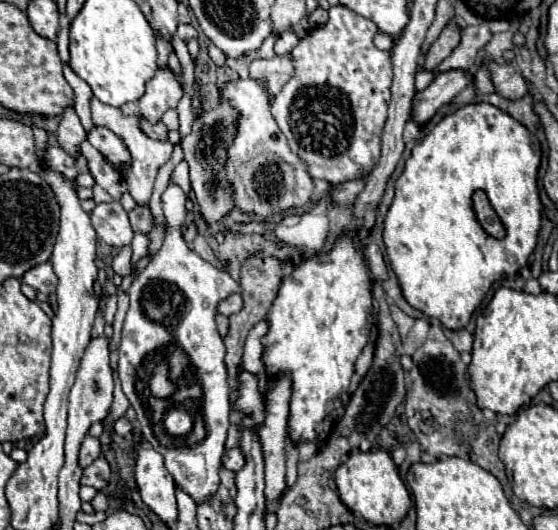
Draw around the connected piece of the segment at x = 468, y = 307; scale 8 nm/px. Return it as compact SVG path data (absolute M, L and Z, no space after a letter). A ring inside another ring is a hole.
M489 102L467 104L467 106L459 108L459 110L455 110L453 114L445 116L439 124L435 124L433 130L423 138L423 142L415 144L411 158L405 162L403 174L395 182L395 198L393 198L393 204L389 206L389 212L387 212L387 218L385 218L385 228L383 228L385 254L388 261L391 262L391 266L393 266L393 272L399 278L399 284L401 284L405 300L413 308L421 310L423 314L427 314L431 318L441 320L441 324L451 328L451 330L461 330L471 320L471 314L481 304L481 300L489 292L491 284L495 280L501 280L507 274L515 274L519 268L523 268L527 264L527 258L529 258L529 254L533 252L533 248L537 244L537 234L539 234L539 226L541 226L541 204L539 204L539 190L537 190L537 170L539 170L539 164L541 164L541 144L539 144L539 140L521 122L515 122L515 118L511 118L509 114L503 114L503 110L499 110L497 106L491 106ZM475 190L485 190L489 194L491 206L495 208L495 212L503 220L503 226L507 230L507 238L497 240L497 238L491 238L483 230L483 226L479 224L479 220L475 216L475 210L473 210L471 196L473 196Z

